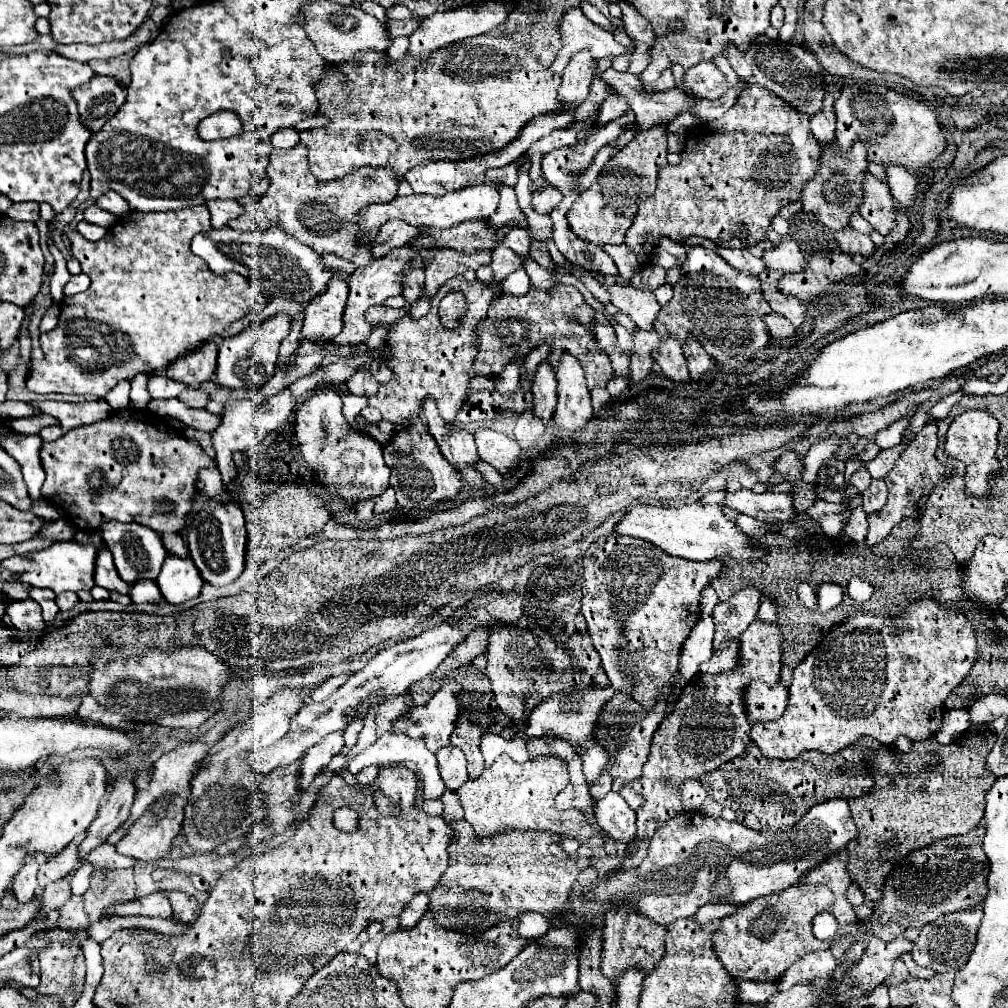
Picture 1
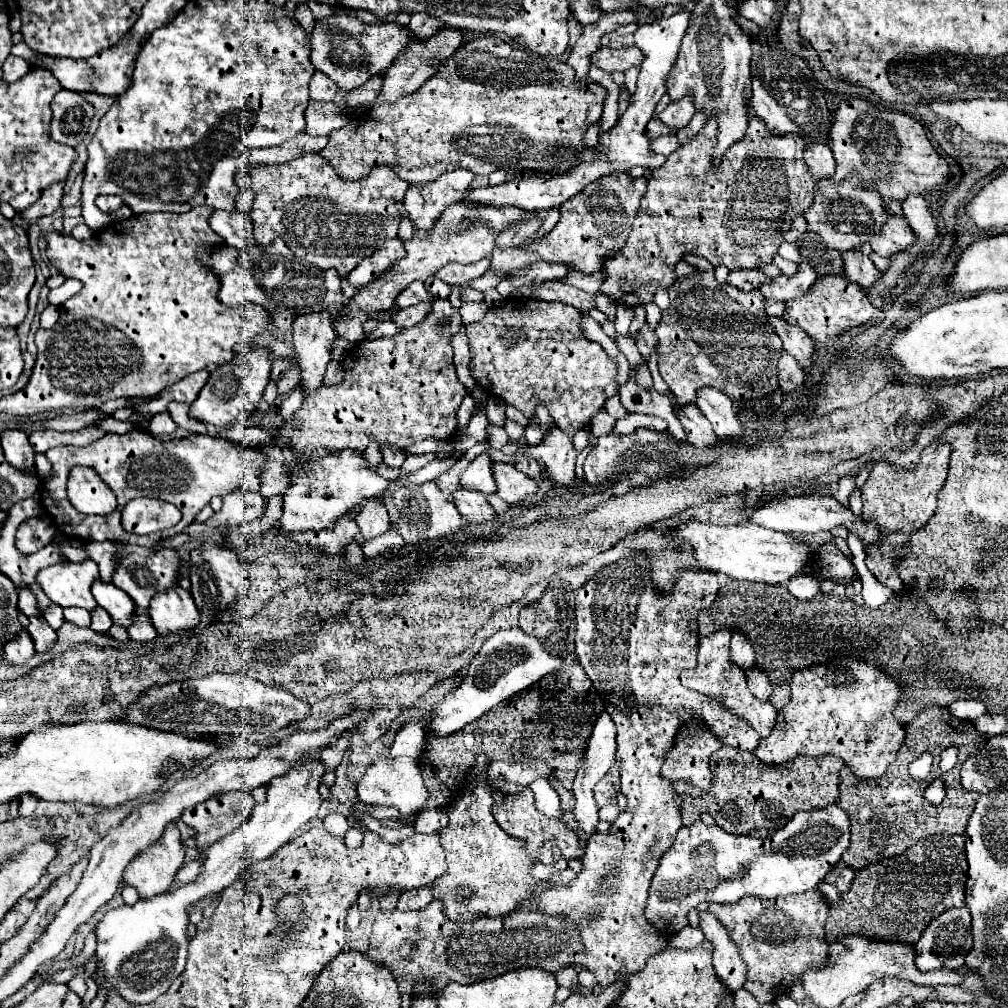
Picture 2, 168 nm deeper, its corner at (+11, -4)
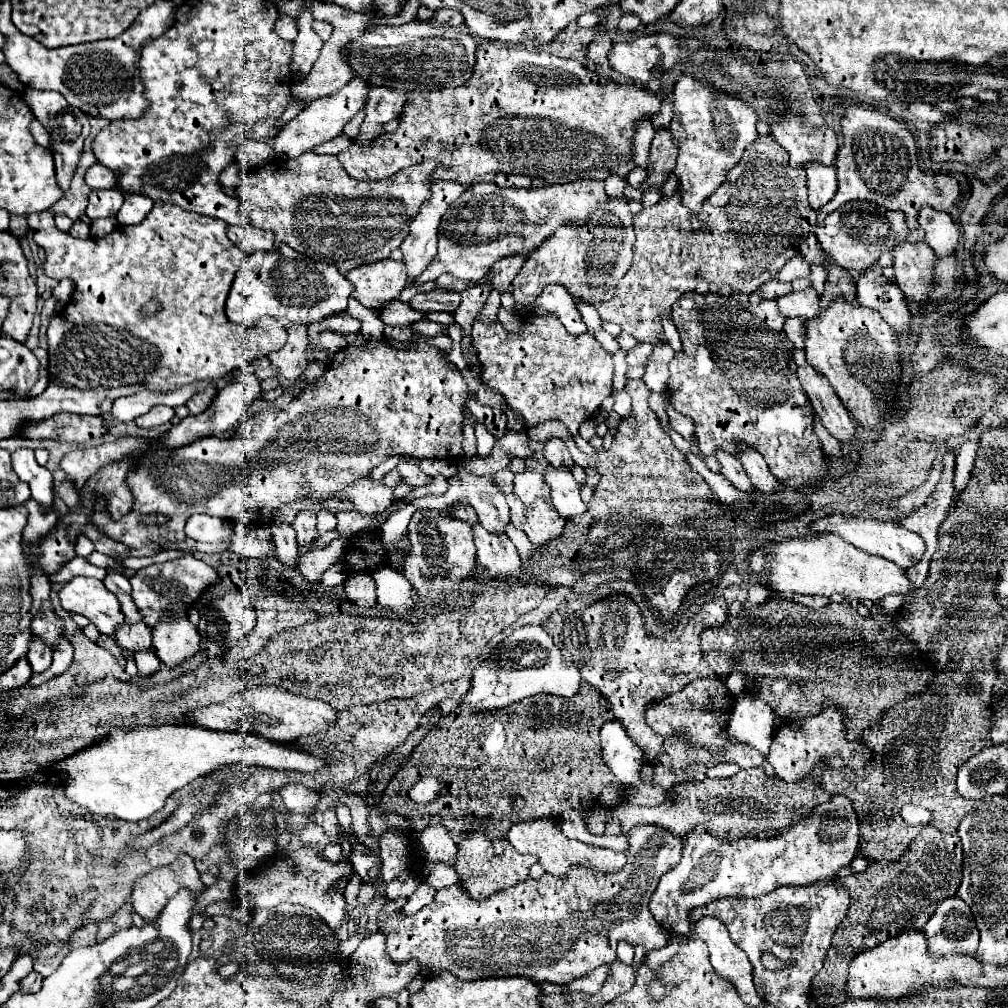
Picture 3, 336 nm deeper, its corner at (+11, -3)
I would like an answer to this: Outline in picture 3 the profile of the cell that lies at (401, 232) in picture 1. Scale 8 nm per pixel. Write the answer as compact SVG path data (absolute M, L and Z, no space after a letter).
M393 259L375 261L373 265L359 265L345 277L355 285L353 297L371 309L379 309L383 303L397 299L401 289L409 283L405 277L405 263Z

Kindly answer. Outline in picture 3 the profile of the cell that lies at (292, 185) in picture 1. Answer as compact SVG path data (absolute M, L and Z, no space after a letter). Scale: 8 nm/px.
M309 151L293 161L277 159L259 169L247 171L237 187L237 197L247 211L251 225L271 231L275 241L287 243L311 259L337 265L341 273L347 273L359 265L387 259L389 253L403 243L409 233L409 221L429 199L429 179L435 167L437 161L423 161L409 169L401 169L401 173L395 173L393 177L371 183L349 177L337 161L337 155L315 155Z

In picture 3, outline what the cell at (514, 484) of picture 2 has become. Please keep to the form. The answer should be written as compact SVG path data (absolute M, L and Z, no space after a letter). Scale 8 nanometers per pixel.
M515 493L507 495L511 507L511 521L517 529L525 531L533 545L545 545L547 541L559 537L563 533L565 521L561 521L557 509L549 501L537 501L533 509L525 507Z

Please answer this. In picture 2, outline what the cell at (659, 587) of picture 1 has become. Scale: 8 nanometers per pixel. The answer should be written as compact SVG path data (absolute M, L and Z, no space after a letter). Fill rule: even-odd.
M641 556L625 558L613 566L603 568L595 578L591 578L585 586L577 590L575 600L575 616L577 616L577 632L575 632L575 646L577 658L587 676L591 678L597 694L605 702L605 710L611 714L617 726L617 762L621 772L621 790L629 798L627 810L619 814L615 824L611 824L609 832L599 834L595 832L589 838L587 852L581 860L583 870L567 884L545 882L541 884L541 894L517 904L517 908L501 918L479 918L473 922L453 922L443 914L443 902L433 898L431 904L423 910L415 912L401 912L393 910L389 914L377 912L373 922L373 932L369 936L369 950L367 956L373 958L377 964L385 964L393 970L399 992L407 996L433 996L445 988L449 982L459 984L473 984L485 978L493 978L517 968L541 968L551 974L557 974L563 968L575 966L589 970L597 976L601 986L609 986L621 980L619 974L635 974L643 970L647 958L659 954L667 946L667 938L645 920L643 908L647 902L649 882L659 866L661 856L671 848L675 836L679 832L681 814L677 798L671 790L671 782L659 776L659 770L675 746L675 736L683 724L697 720L703 722L717 740L725 746L733 746L737 750L753 752L759 744L759 734L749 730L745 722L737 722L737 718L729 718L713 698L701 698L701 694L693 694L681 686L679 672L681 660L697 658L699 648L699 634L697 634L697 614L701 610L709 610L717 600L719 582L717 574L713 572L695 572L685 570L681 572L681 580L677 582L673 596L663 596L655 590L655 584L649 578L649 562ZM605 582L635 582L631 588L631 598L643 600L643 610L635 610L635 616L629 616L629 624L621 624L621 614L625 618L625 610L621 606L611 606L611 590L605 590Z

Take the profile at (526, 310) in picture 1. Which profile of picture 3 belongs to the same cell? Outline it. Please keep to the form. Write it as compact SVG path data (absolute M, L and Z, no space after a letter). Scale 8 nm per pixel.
M525 315L521 319L521 327L515 333L507 333L501 321L491 325L483 321L475 321L473 325L473 343L477 349L477 357L481 363L481 381L501 393L505 403L519 411L525 417L527 427L535 427L543 421L557 419L569 427L571 435L579 433L579 425L591 419L601 407L603 399L611 395L613 383L613 361L611 353L601 347L597 339L583 339L567 333L561 321L555 315Z

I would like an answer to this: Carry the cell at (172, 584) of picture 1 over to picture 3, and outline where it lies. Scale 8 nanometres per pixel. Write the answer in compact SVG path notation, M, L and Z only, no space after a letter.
M165 613L153 627L153 647L161 663L167 667L175 667L185 657L195 655L201 649L199 641L199 631L187 615L173 617L173 613Z

